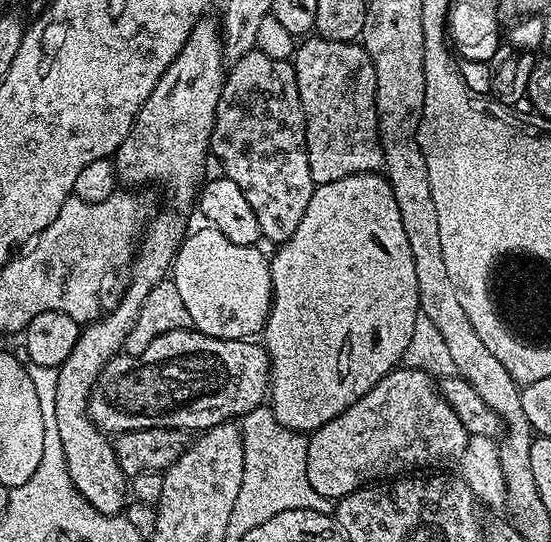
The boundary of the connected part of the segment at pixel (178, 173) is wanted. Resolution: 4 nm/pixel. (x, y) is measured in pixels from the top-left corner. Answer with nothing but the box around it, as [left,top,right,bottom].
[56,17,224,515]

